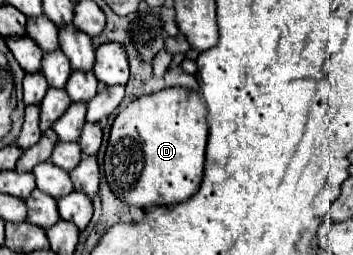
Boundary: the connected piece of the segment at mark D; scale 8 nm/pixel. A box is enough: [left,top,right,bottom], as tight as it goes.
[104,86,206,210]

